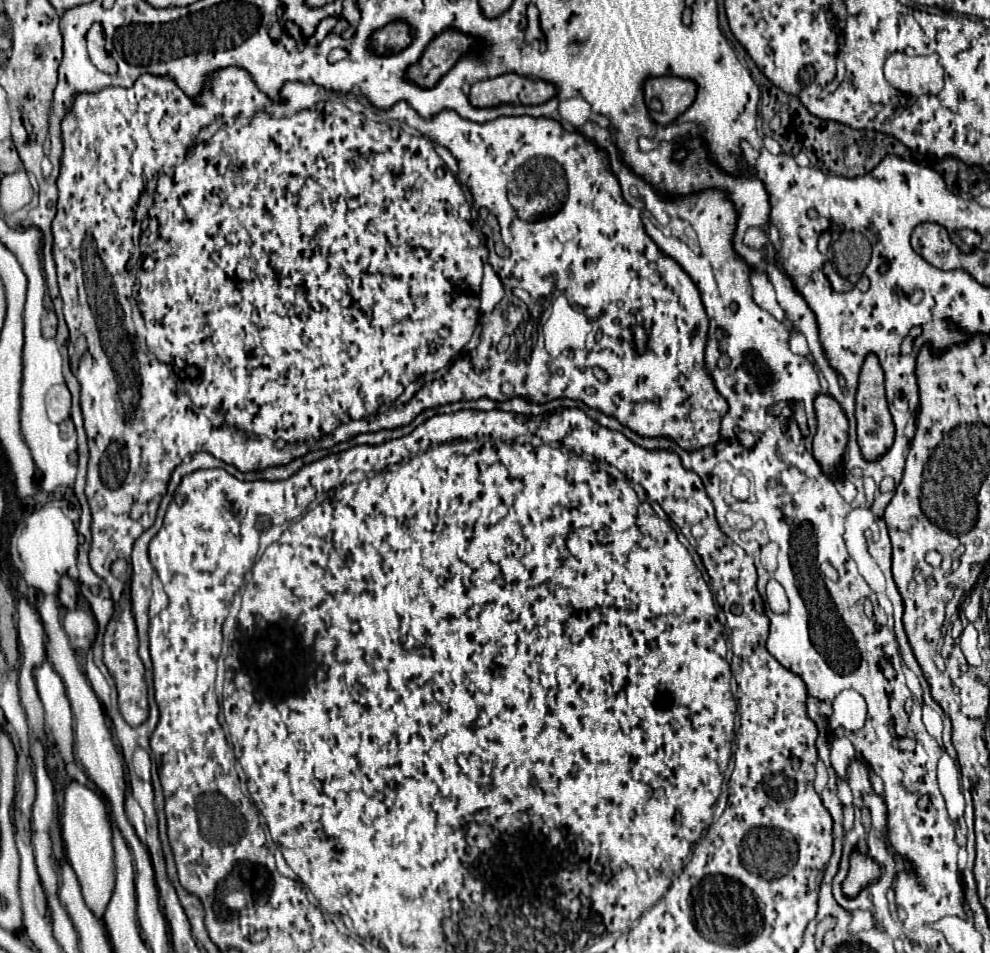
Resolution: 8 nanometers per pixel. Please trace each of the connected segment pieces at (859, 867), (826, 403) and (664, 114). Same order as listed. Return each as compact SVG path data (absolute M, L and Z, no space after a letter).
M855 849L851 853L851 867L849 867L849 873L847 873L847 879L843 881L841 889L843 889L843 895L853 899L861 893L861 889L869 887L871 883L879 881L881 877L881 863L877 863L873 857L869 857L867 853L861 853L859 849Z
M819 393L815 397L815 415L817 433L813 439L813 455L825 473L835 473L847 445L847 417L829 393Z
M651 77L645 81L645 103L657 125L667 125L683 115L695 101L697 85L683 77Z

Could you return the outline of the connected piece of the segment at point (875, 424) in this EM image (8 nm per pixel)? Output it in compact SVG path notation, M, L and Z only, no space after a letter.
M869 353L865 357L863 367L861 367L859 391L857 391L857 397L855 397L855 417L857 417L857 441L859 441L863 457L865 459L877 459L893 443L895 427L893 427L893 421L891 421L891 413L887 409L885 387L883 387L883 369L881 369L875 353Z

